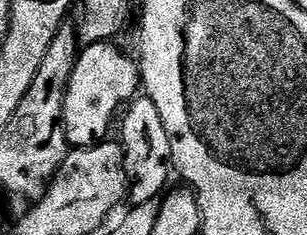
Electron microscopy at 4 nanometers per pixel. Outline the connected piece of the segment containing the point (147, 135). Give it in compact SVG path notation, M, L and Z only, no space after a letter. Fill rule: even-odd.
M147 95L137 96L123 112L120 142L125 153L125 173L128 182L128 199L133 206L153 202L167 188L171 175L171 142L160 118L156 103Z

